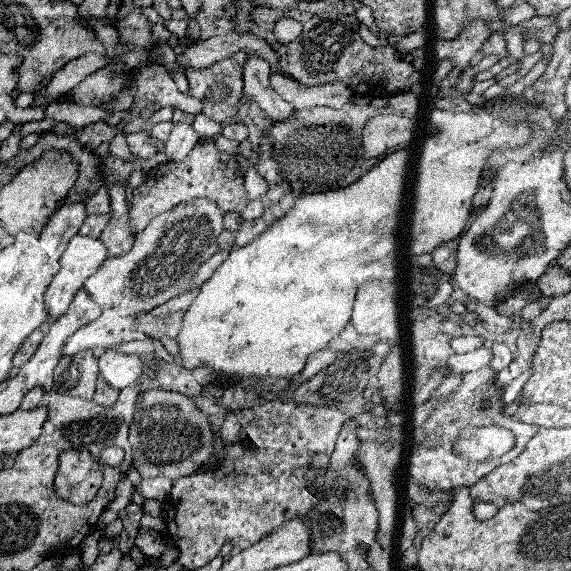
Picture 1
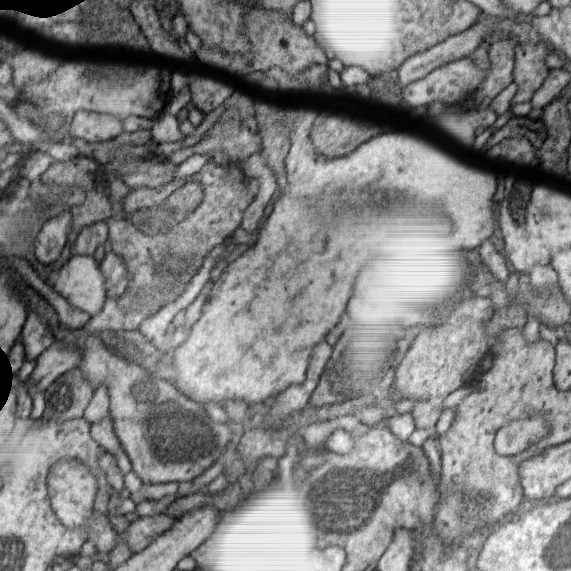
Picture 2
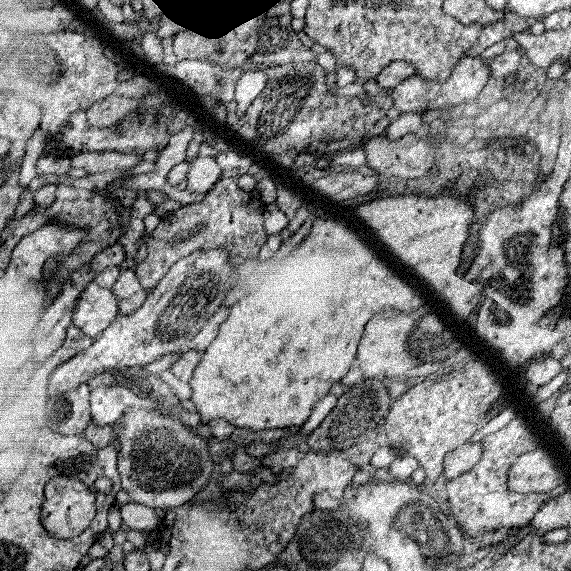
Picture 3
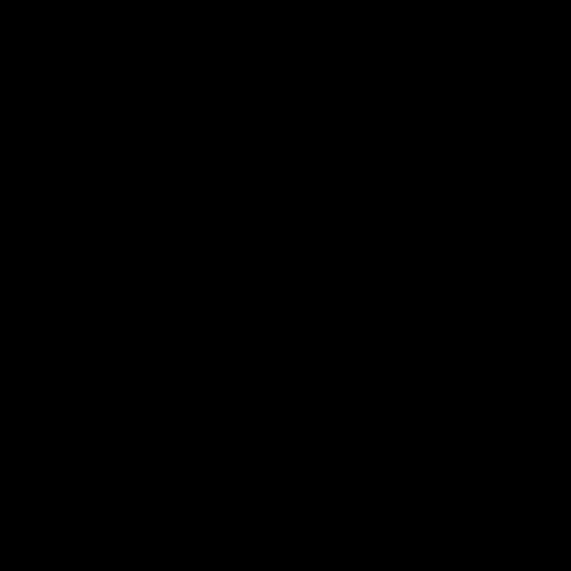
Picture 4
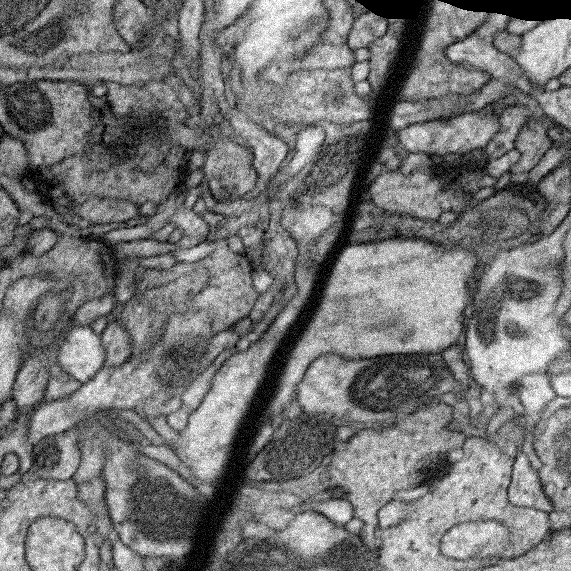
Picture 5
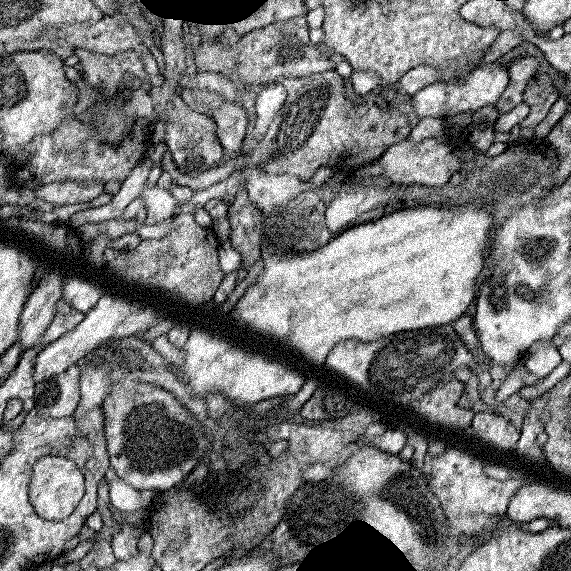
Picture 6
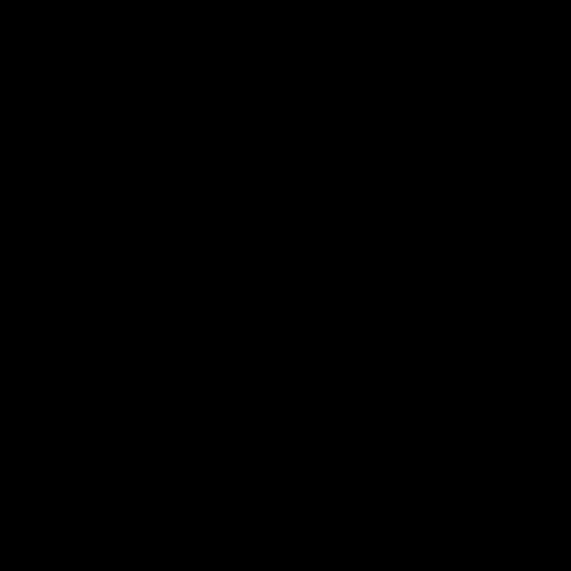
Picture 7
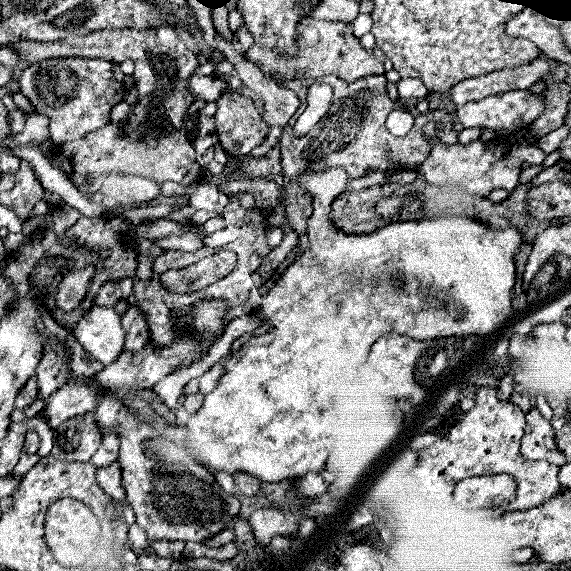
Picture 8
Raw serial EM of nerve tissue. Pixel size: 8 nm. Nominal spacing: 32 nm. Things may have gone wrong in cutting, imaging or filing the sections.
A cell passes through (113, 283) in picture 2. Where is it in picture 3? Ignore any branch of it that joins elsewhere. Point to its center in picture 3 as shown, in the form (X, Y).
(131, 296)

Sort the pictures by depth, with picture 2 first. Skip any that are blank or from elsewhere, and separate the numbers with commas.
2, 8, 5, 6, 3, 1

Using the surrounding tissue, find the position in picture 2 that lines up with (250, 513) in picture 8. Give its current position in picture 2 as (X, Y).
(237, 439)

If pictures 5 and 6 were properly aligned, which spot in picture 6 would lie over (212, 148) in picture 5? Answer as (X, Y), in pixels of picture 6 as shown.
(175, 119)

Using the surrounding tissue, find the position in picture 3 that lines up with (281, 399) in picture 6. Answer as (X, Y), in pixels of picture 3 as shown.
(287, 429)

